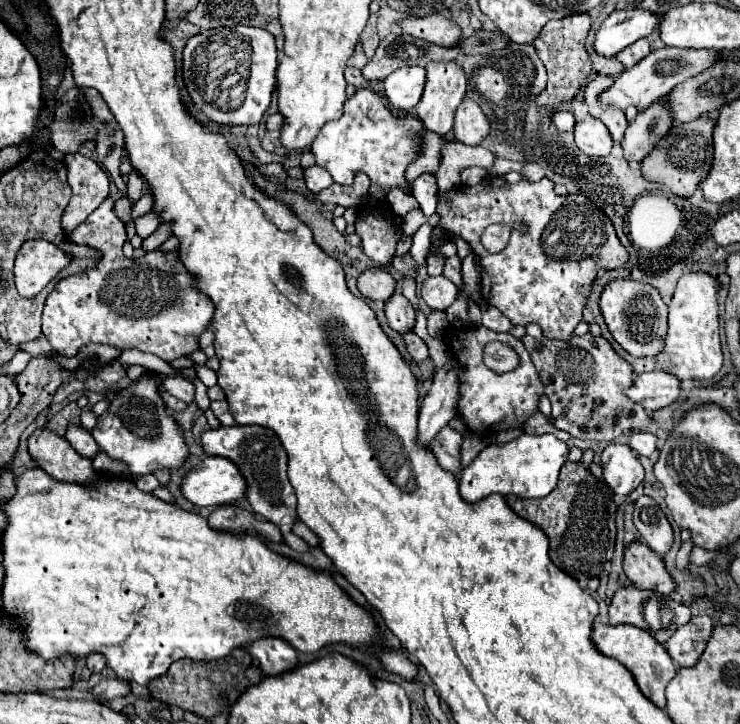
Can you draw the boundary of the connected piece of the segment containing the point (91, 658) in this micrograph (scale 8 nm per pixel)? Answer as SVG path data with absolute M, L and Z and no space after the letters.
M89 654L87 656L87 668L93 674L99 674L106 667L106 660L102 654Z

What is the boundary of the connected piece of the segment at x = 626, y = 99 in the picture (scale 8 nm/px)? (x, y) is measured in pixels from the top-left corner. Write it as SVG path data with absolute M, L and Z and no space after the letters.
M665 46L665 48L655 50L649 56L645 56L633 68L625 68L619 76L613 78L613 86L609 86L597 98L599 98L601 106L617 106L619 110L627 110L629 106L635 106L639 110L645 110L651 102L655 102L663 94L669 94L669 90L673 90L673 86L681 84L685 78L697 76L699 72L713 66L717 56L719 56L719 52L715 52L715 50L689 50L689 48Z

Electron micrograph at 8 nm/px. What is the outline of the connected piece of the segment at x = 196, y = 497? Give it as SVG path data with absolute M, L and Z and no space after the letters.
M207 456L187 474L181 492L197 506L227 506L243 500L247 486L233 462L221 456Z

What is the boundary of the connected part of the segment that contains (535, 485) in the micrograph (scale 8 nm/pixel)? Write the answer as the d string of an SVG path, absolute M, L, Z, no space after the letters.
M521 434L507 444L491 444L487 448L483 448L481 454L477 454L477 458L467 468L461 470L461 474L459 474L461 498L469 504L475 504L475 502L479 502L491 494L501 494L501 496L515 494L519 498L543 498L557 486L557 476L559 476L561 466L567 462L567 452L569 452L567 444L557 440L551 434L541 434L541 436Z

